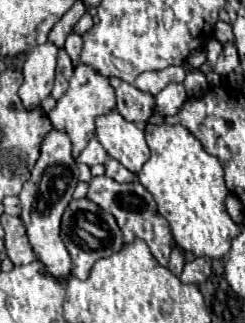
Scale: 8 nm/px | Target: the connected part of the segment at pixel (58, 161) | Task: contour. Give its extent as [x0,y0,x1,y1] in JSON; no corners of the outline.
[19,129,77,279]

